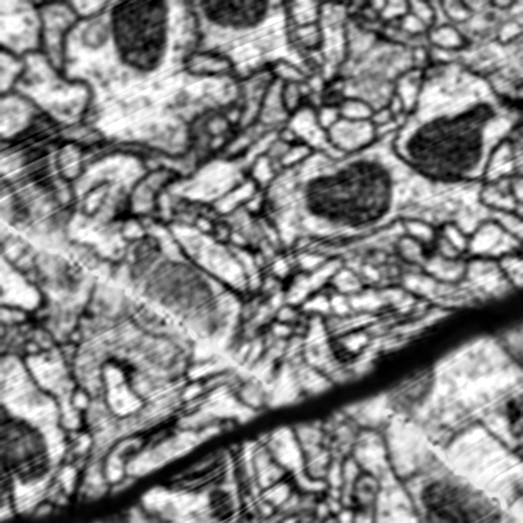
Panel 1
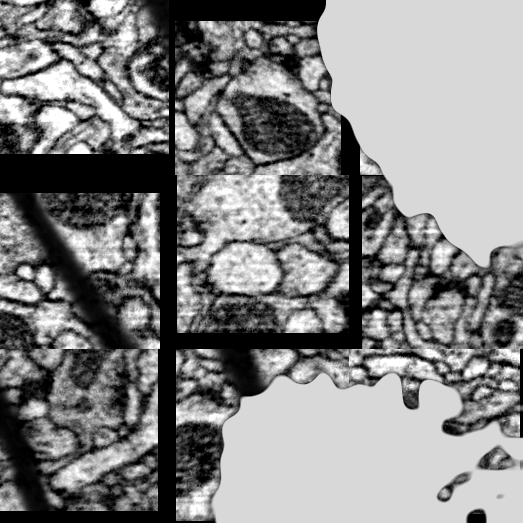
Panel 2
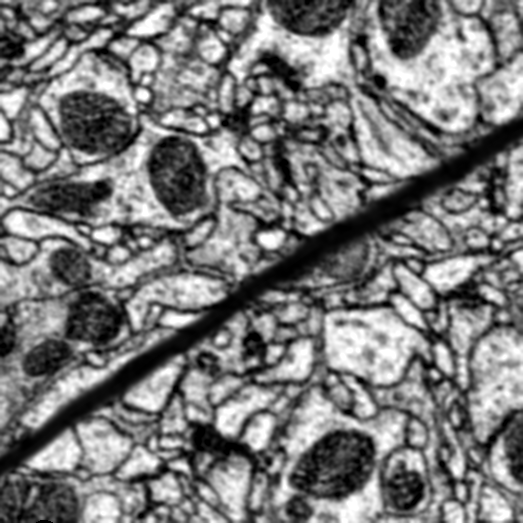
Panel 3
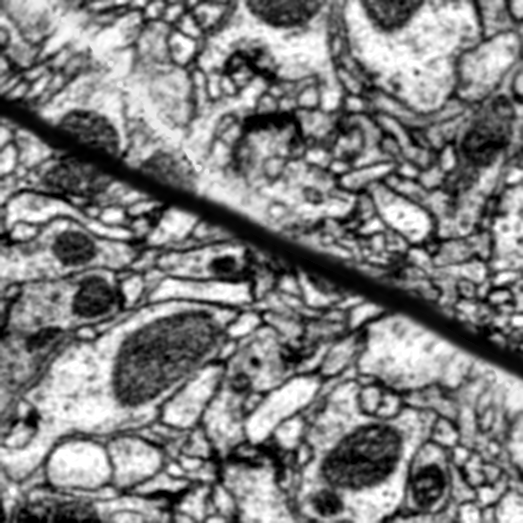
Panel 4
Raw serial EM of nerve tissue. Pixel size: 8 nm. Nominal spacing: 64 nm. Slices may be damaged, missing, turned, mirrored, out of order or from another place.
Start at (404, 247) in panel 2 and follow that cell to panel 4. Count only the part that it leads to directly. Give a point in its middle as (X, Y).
(198, 447)

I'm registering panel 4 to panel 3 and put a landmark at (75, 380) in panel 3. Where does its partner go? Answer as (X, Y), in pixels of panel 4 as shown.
(72, 356)

